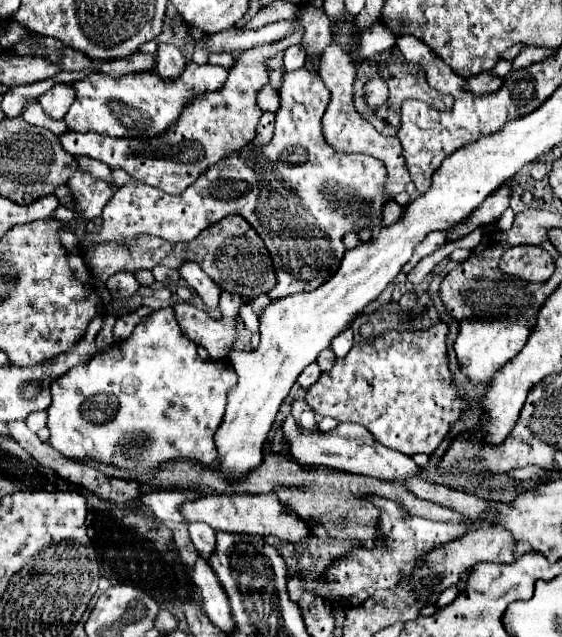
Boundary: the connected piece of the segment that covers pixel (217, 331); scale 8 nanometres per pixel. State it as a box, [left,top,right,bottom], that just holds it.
[175,292,247,360]

